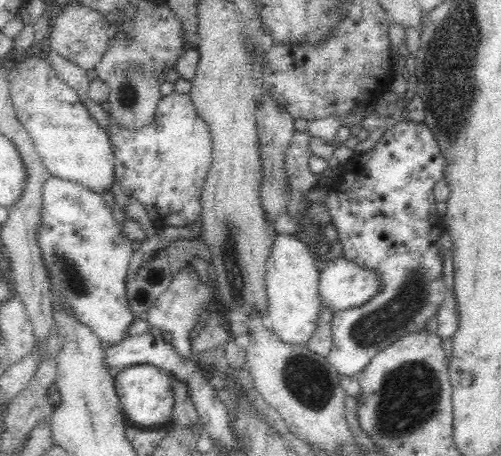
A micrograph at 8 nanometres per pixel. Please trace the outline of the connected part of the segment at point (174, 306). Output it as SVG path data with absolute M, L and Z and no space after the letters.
M185 265L179 273L172 278L169 288L159 297L157 301L148 310L149 316L146 321L151 327L159 329L162 332L170 332L173 335L172 346L177 353L189 359L191 353L191 338L189 334L200 322L200 317L209 307L213 307L216 299L216 291L213 285L204 284L199 274L191 265Z

